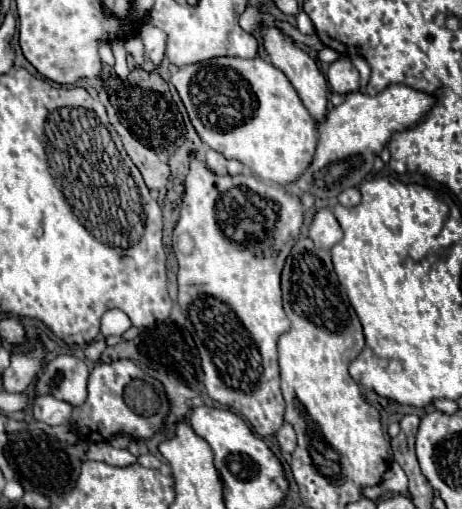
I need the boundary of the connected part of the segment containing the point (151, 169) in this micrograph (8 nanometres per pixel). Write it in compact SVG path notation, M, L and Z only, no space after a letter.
M115 123L117 133L121 135L123 147L133 163L139 167L145 183L149 189L159 189L169 179L169 165L157 157L157 153L145 145L141 145L121 123Z

